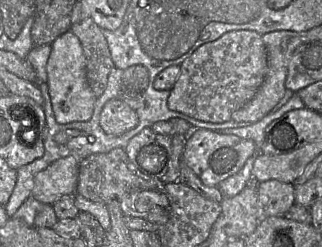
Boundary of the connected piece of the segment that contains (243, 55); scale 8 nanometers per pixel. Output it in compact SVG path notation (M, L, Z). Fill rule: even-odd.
M233 30L199 46L180 64L180 68L180 74L170 90L168 107L200 121L227 122L232 120L232 114L244 107L261 87L267 74L267 50L261 34L251 30Z

